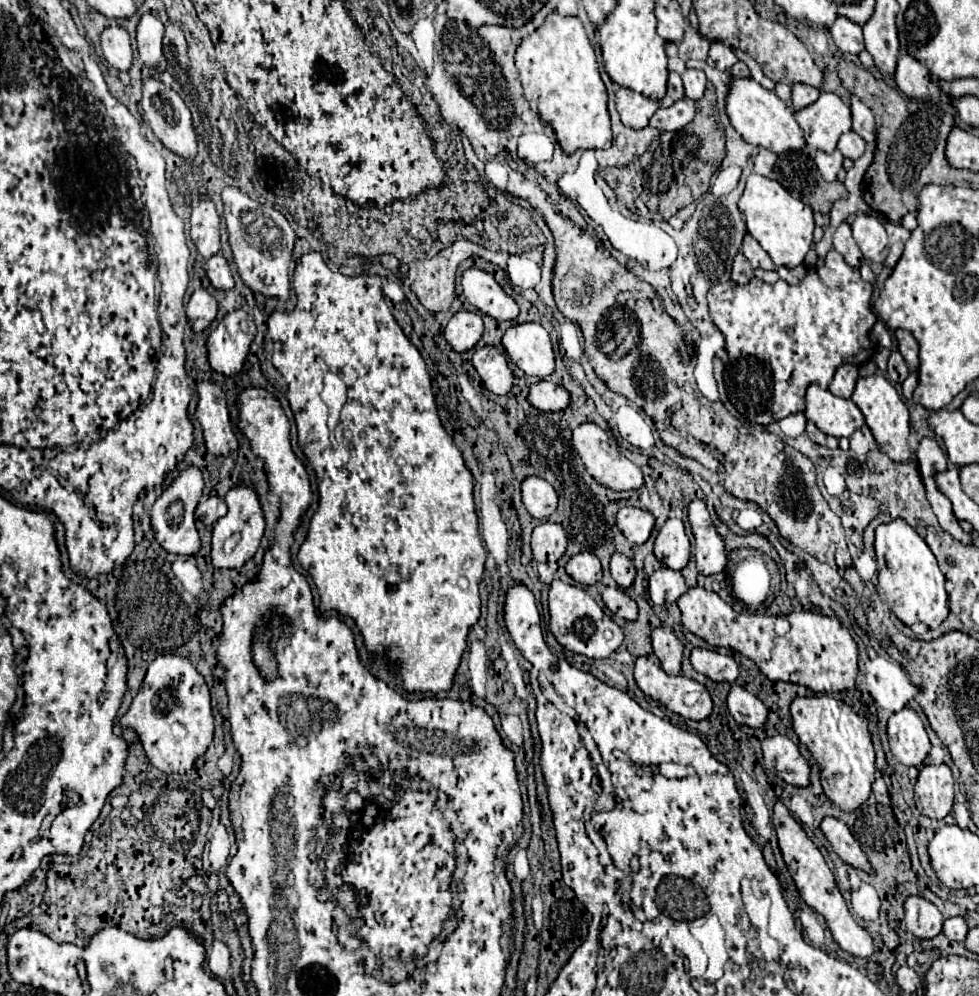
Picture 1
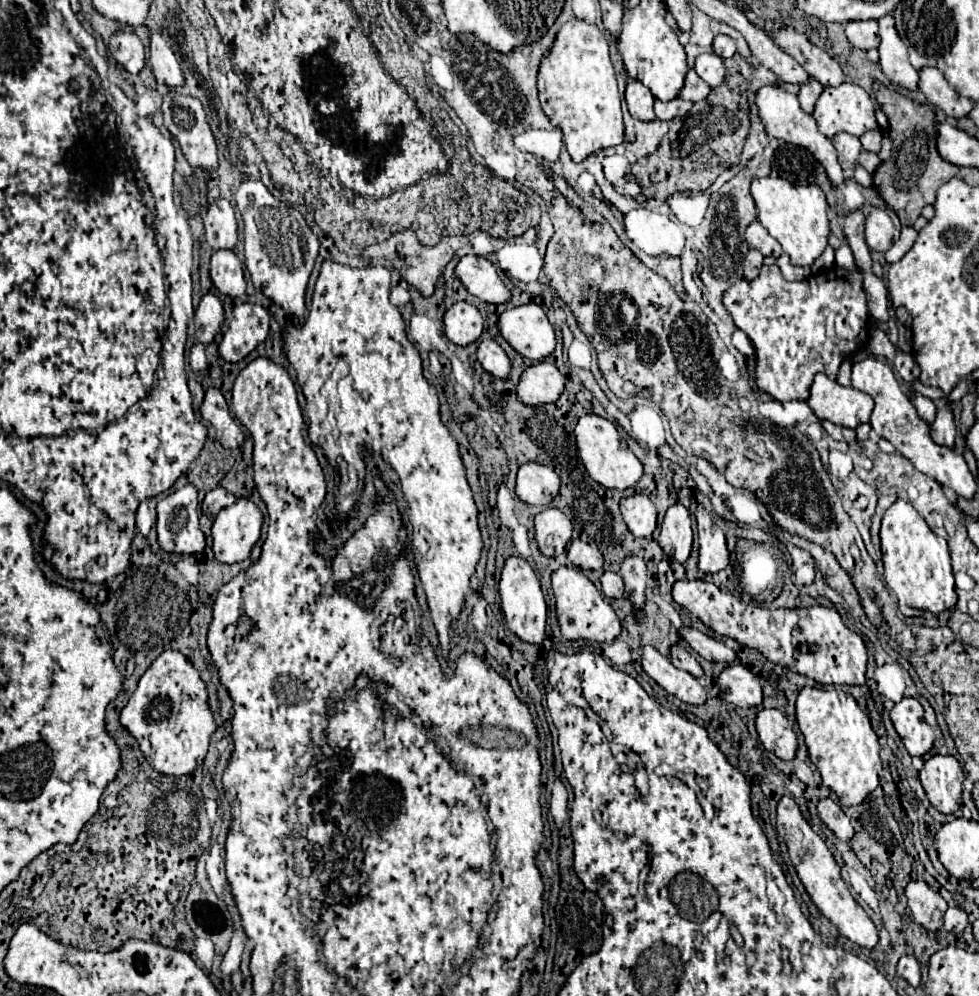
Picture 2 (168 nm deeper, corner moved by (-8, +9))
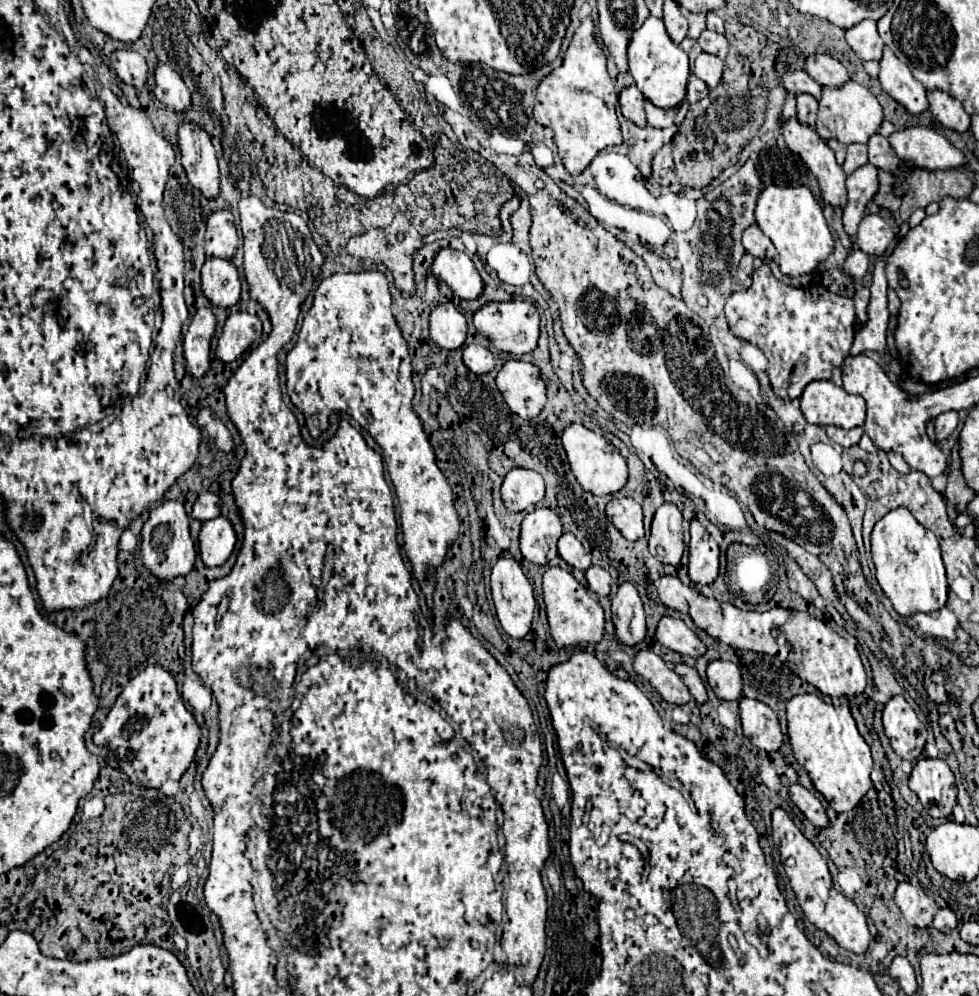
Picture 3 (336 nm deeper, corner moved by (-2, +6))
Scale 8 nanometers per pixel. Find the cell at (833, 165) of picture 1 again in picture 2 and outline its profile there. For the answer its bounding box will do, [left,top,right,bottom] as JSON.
[832,132,862,170]

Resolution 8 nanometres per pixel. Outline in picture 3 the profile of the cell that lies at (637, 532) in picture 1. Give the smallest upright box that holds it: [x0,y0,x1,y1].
[606,497,644,541]

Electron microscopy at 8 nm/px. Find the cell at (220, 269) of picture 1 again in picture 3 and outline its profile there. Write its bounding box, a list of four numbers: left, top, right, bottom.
[202,259,240,307]

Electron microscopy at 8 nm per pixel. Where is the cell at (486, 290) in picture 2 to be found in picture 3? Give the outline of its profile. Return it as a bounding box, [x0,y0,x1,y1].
[430,249,482,299]

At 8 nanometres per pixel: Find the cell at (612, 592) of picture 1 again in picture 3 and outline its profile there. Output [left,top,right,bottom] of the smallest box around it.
[586,565,614,597]

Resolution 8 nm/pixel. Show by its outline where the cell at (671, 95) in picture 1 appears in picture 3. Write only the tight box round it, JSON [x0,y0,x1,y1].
[688,75,708,103]

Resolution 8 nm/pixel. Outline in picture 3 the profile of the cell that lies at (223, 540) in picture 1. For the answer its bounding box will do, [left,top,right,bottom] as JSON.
[200,517,236,567]

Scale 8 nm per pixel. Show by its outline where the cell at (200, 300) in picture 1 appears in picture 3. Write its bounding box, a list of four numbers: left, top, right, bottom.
[184,307,216,379]

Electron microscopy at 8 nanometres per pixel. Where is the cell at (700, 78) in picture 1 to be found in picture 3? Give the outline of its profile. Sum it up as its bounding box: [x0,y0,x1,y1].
[694,53,724,89]

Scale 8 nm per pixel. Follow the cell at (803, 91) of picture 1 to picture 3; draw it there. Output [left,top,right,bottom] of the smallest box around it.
[796,93,818,127]

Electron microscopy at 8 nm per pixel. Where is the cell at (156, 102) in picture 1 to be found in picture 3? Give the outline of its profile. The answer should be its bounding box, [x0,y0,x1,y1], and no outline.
[178,123,220,199]

